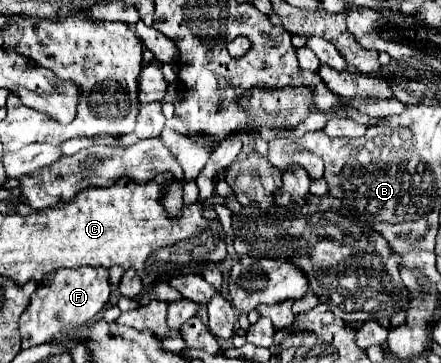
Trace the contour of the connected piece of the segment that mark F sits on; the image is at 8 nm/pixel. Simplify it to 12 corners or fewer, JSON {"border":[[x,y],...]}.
{"border":[[63,269],[19,319],[21,347],[85,327],[105,307],[107,269]]}

